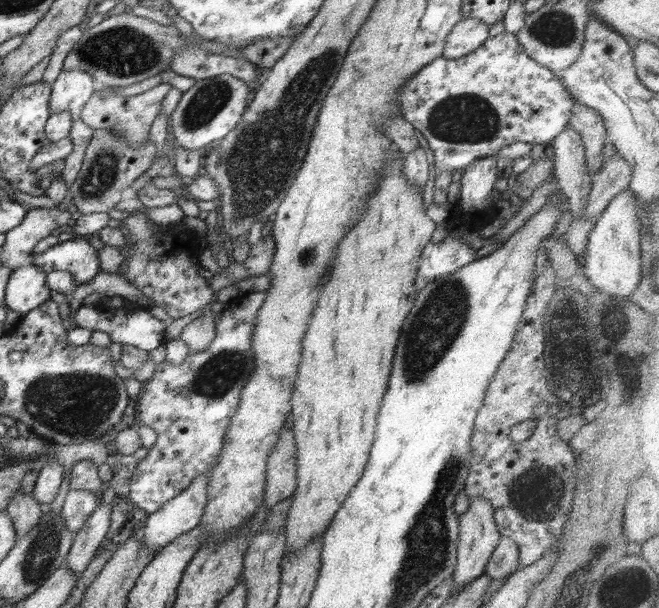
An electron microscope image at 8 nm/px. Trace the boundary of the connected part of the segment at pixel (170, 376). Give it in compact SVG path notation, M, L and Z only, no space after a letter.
M268 290L252 292L227 303L218 317L214 340L206 349L189 352L180 365L173 365L166 360L161 362L151 378L142 382L139 403L136 405L137 425L153 428L157 432L157 440L149 448L146 457L136 465L134 476L130 479L128 498L148 515L157 512L168 500L173 500L178 494L185 492L197 476L209 472L217 463L226 429L239 405L242 387L254 370L251 336L257 312L266 296Z

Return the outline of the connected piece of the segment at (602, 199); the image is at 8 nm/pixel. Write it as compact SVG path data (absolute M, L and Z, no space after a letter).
M616 153L593 177L583 216L597 218L619 192L629 188L630 179L631 167Z

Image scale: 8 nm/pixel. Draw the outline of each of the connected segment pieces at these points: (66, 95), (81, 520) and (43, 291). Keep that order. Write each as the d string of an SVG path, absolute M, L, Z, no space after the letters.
M82 70L63 71L51 85L49 112L67 110L72 120L81 118L84 105L97 87L99 83Z
M70 489L63 506L64 521L66 521L68 531L78 533L97 507L98 494Z
M34 264L14 269L5 289L5 306L14 312L25 315L38 309L44 301L51 300L46 272Z

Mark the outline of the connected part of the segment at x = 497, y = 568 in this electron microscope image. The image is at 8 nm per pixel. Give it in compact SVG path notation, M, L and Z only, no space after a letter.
M507 537L500 538L497 547L485 569L485 574L492 579L510 576L520 566L519 546Z

